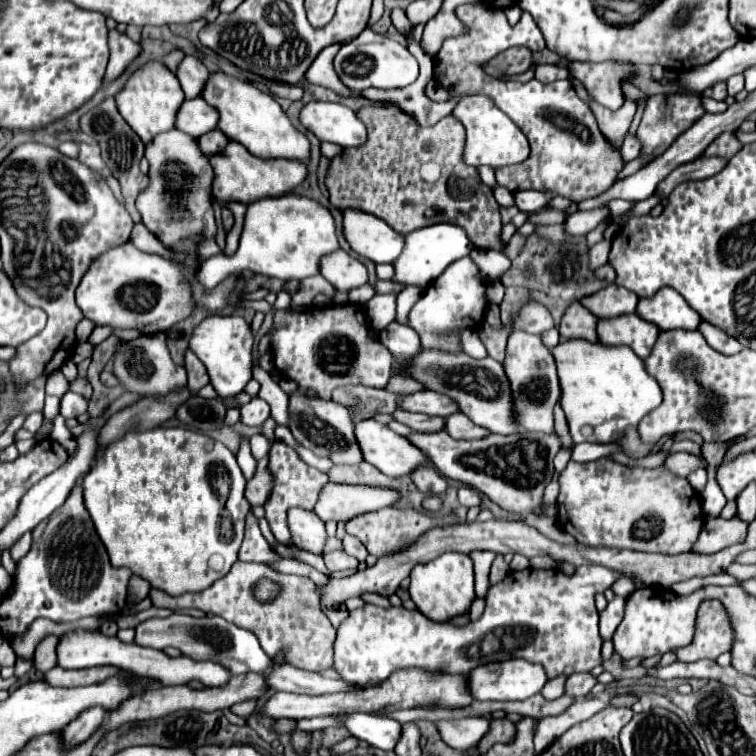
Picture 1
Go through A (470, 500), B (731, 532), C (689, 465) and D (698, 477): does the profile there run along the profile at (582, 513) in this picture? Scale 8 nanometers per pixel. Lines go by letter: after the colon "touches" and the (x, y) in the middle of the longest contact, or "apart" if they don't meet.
A: apart
B: touches (699, 534)
C: touches (673, 472)
D: touches (693, 486)

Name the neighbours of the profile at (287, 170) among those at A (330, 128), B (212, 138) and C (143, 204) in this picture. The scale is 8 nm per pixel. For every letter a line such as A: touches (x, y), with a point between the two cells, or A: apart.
A: apart
B: touches (221, 150)
C: touches (212, 177)

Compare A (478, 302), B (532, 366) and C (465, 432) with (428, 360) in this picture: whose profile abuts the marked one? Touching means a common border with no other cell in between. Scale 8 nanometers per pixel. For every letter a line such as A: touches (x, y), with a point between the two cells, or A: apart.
A: touches (441, 351)
B: touches (510, 396)
C: touches (473, 422)

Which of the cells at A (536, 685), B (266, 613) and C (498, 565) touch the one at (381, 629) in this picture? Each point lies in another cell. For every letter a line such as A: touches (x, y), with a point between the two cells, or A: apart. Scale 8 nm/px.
A: touches (513, 658)
B: touches (332, 650)
C: touches (502, 579)

